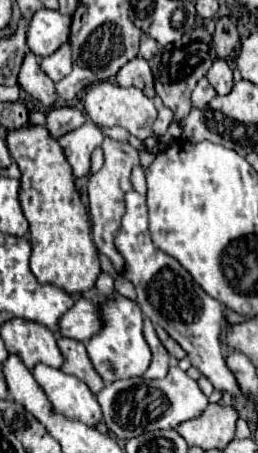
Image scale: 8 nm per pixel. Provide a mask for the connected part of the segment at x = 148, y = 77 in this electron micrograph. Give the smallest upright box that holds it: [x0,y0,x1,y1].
[116,56,156,98]

